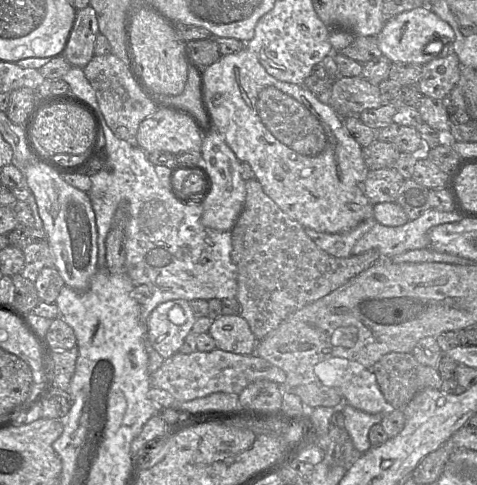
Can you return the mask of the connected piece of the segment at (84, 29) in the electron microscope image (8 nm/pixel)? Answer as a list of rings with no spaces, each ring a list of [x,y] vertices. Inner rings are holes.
[[[88,5],[76,11],[76,17],[63,56],[72,65],[84,68],[94,56],[94,43],[99,33],[95,10]]]

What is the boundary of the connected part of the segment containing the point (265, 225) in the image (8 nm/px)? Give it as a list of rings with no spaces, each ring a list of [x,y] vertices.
[[[256,178],[246,181],[245,205],[231,230],[231,239],[231,259],[237,268],[236,298],[241,306],[240,315],[249,324],[257,341],[265,338],[293,312],[328,295],[383,258],[374,249],[346,258],[337,258],[327,254],[306,235],[301,224],[290,218],[266,195]]]

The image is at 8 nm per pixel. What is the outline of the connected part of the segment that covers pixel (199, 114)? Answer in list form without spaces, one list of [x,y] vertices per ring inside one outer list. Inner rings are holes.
[[[188,63],[188,75],[184,91],[177,96],[163,96],[175,105],[192,114],[199,122],[204,132],[209,131],[209,123],[200,101],[199,77],[193,66]]]

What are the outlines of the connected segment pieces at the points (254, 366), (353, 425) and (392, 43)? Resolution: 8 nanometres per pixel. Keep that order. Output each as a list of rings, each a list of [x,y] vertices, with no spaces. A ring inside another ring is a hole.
[[[218,348],[210,352],[195,351],[190,354],[177,352],[165,359],[160,368],[150,375],[151,387],[166,390],[177,402],[187,402],[218,392],[240,394],[257,380],[282,384],[286,381],[286,373],[255,353],[240,355]]]
[[[348,404],[343,408],[342,413],[345,427],[358,453],[369,450],[372,447],[368,437],[369,430],[374,424],[381,422],[384,413],[370,414]]]
[[[419,6],[412,10],[402,12],[384,23],[382,30],[377,37],[377,45],[382,53],[392,63],[407,63],[425,65],[436,57],[443,57],[454,53],[452,44],[455,40],[455,33],[451,26],[439,18],[429,6]],[[432,45],[436,54],[424,52],[424,48]]]

